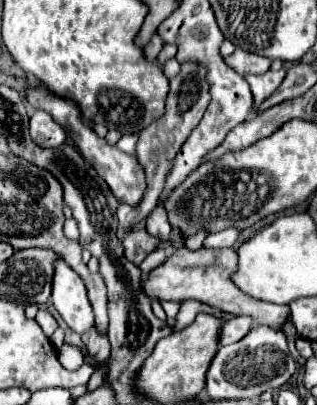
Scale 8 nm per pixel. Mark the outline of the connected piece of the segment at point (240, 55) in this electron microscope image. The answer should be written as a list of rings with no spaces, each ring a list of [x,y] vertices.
[[[236,49],[230,57],[226,57],[226,63],[236,69],[240,75],[246,75],[246,73],[264,73],[270,69],[270,59],[268,57],[262,57],[262,55],[252,55],[244,49]]]

